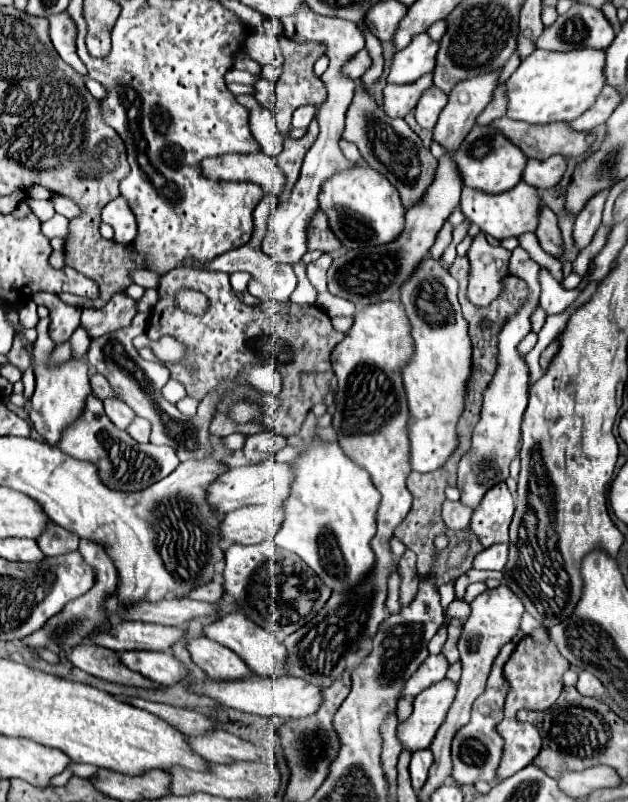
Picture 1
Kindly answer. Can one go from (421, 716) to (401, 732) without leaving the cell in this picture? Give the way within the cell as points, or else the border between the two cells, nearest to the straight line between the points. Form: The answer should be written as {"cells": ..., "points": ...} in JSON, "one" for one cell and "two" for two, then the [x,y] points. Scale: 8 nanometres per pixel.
{"cells":"one","points":[[416,721]]}

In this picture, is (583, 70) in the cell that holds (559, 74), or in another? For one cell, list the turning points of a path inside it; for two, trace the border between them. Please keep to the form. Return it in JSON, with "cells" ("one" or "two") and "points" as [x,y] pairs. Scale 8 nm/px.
{"cells":"one","points":[[571,73]]}

